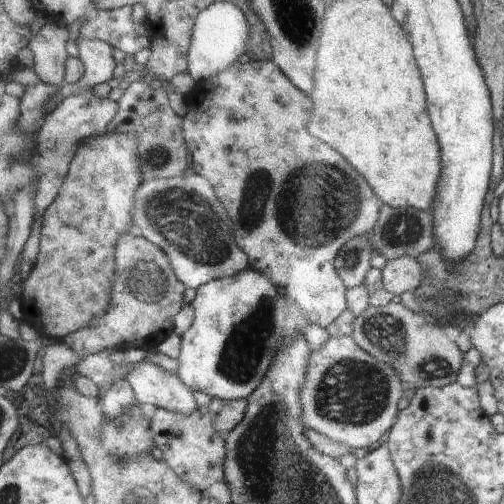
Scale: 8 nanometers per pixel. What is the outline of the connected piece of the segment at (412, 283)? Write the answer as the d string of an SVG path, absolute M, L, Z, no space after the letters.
M403 256L387 260L381 275L384 288L390 294L396 295L418 287L423 273L416 259Z

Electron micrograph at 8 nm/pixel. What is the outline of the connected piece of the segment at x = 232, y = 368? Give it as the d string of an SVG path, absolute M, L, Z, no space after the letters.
M249 267L246 271L239 272L238 275L230 278L223 278L212 281L210 284L200 288L197 291L195 299L191 302L194 307L194 321L192 328L183 334L182 356L179 358L179 376L181 379L193 390L202 391L215 398L223 398L224 400L240 400L247 399L250 395L254 394L259 388L259 384L267 378L275 364L279 362L282 355L287 350L287 346L291 343L291 336L297 337L302 330L307 326L309 321L307 320L307 314L303 312L303 309L296 304L296 300L292 300L292 296L288 296L282 287L276 285L270 277L258 270L252 270Z

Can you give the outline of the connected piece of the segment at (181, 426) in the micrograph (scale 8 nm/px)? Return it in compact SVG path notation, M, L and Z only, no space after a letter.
M198 408L190 414L180 414L168 409L158 409L154 418L155 444L163 450L168 464L188 484L202 492L208 491L216 482L227 480L227 439L216 428L209 408Z

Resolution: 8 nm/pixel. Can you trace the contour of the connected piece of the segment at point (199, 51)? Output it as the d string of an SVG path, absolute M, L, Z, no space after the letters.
M230 1L216 2L210 8L200 12L196 21L196 36L193 36L192 52L189 52L191 67L189 73L198 81L206 80L206 76L214 76L234 67L238 60L244 60L242 52L248 46L248 22L244 18L243 9Z

